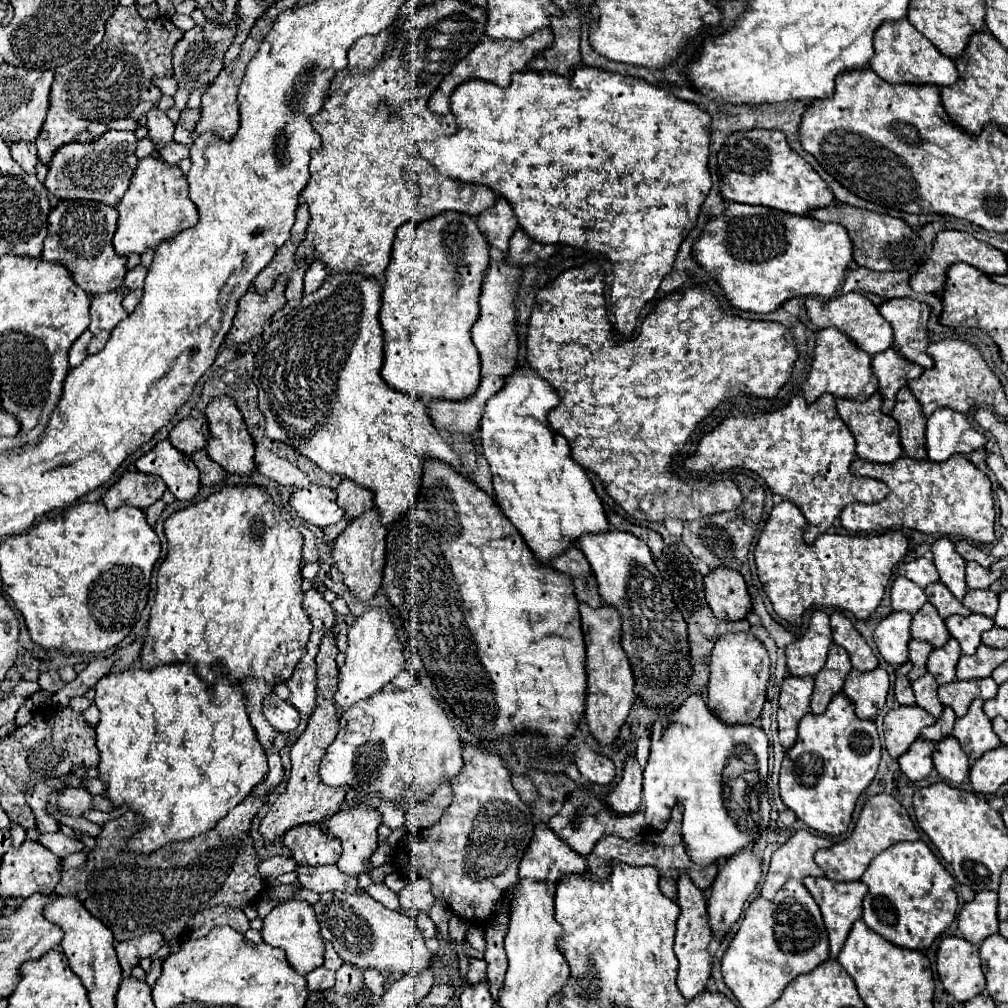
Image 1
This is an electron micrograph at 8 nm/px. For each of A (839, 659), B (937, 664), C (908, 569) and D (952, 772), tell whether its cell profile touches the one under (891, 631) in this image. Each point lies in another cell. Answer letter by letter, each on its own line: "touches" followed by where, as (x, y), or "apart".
A: apart
B: apart
C: apart
D: apart

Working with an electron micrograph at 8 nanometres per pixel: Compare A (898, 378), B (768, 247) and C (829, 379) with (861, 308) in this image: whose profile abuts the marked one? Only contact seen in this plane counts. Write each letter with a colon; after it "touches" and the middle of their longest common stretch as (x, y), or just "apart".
A: touches (882, 351)
B: touches (818, 296)
C: touches (849, 337)

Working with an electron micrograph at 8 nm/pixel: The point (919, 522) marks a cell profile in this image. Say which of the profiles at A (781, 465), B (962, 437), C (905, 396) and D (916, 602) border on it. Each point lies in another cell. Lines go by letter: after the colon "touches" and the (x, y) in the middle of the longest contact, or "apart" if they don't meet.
A: touches (867, 477)
B: touches (947, 458)
C: touches (914, 458)
D: apart

